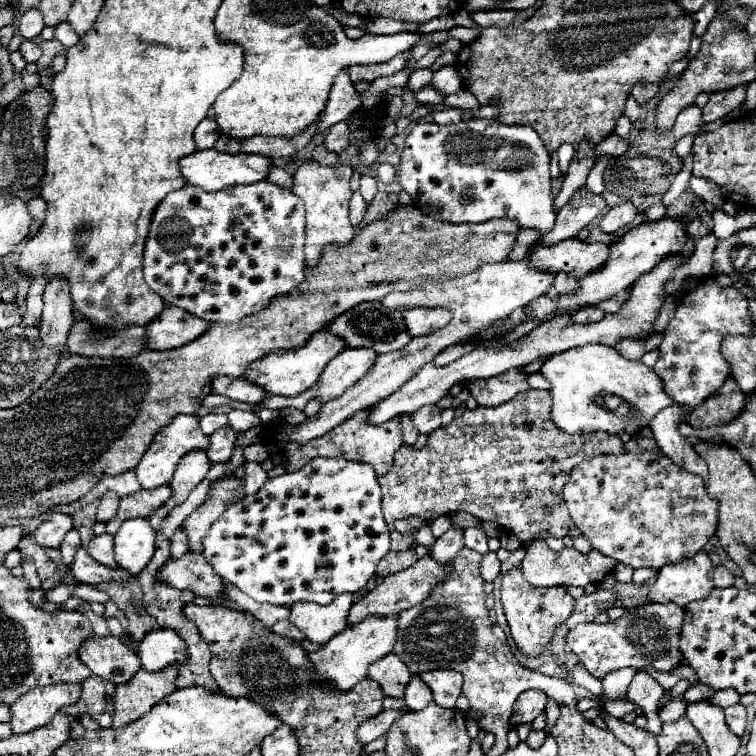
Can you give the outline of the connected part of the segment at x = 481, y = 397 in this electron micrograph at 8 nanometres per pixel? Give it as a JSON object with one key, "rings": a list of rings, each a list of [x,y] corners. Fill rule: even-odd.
{"rings":[[[508,370],[504,374],[484,378],[482,382],[468,382],[466,386],[482,406],[500,406],[514,398],[518,392],[528,390],[526,374],[522,374],[522,370]]]}

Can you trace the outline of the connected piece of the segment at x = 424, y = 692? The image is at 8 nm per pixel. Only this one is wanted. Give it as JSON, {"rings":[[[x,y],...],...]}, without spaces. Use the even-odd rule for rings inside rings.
{"rings":[[[414,676],[406,686],[404,700],[410,710],[424,710],[432,702],[432,692],[428,690],[428,686],[424,686],[424,682],[418,676]]]}

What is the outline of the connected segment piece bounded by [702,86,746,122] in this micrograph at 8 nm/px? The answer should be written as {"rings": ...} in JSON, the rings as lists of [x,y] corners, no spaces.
{"rings":[[[738,86],[720,94],[710,94],[710,102],[702,110],[704,120],[714,122],[718,118],[724,118],[730,110],[734,110],[744,102],[744,94],[746,94],[746,86]]]}

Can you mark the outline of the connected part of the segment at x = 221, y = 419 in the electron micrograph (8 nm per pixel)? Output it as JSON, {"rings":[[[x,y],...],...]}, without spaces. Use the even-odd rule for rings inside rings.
{"rings":[[[208,414],[208,416],[202,416],[200,418],[200,428],[206,436],[210,436],[212,432],[216,432],[218,428],[224,428],[228,424],[228,418],[226,414]]]}

